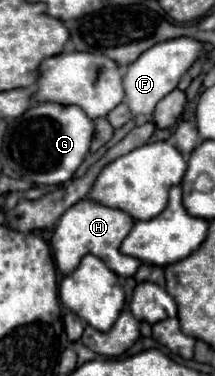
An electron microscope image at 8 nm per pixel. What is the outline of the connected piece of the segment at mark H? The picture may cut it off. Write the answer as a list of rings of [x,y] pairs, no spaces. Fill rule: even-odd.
[[[82,199],[78,201],[76,205],[72,205],[72,209],[68,209],[56,229],[54,229],[54,235],[50,239],[50,247],[52,247],[52,253],[54,253],[54,263],[56,267],[68,275],[72,273],[72,269],[76,269],[76,265],[80,263],[80,257],[92,253],[96,257],[100,257],[108,269],[112,269],[116,275],[120,277],[132,277],[140,265],[138,259],[134,257],[128,257],[128,255],[122,255],[118,249],[120,249],[120,243],[124,241],[124,237],[130,233],[134,225],[134,219],[120,211],[120,209],[110,209],[110,207],[104,207],[92,199]]]

